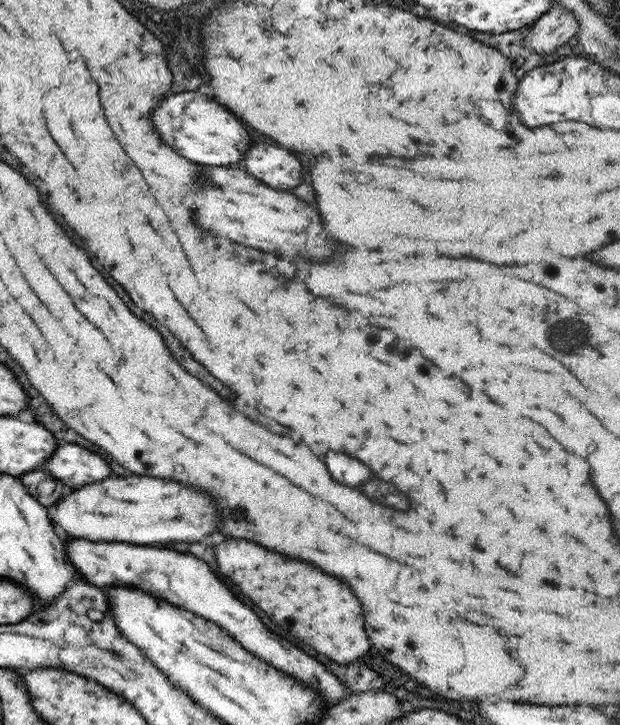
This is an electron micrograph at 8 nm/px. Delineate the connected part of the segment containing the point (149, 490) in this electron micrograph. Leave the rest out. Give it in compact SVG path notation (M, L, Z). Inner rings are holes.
M115 476L97 480L75 489L68 488L65 495L53 504L48 518L52 524L61 527L66 538L83 538L89 542L122 542L129 544L153 544L153 542L197 542L201 536L209 536L215 526L213 502L187 486L145 478L145 476Z

